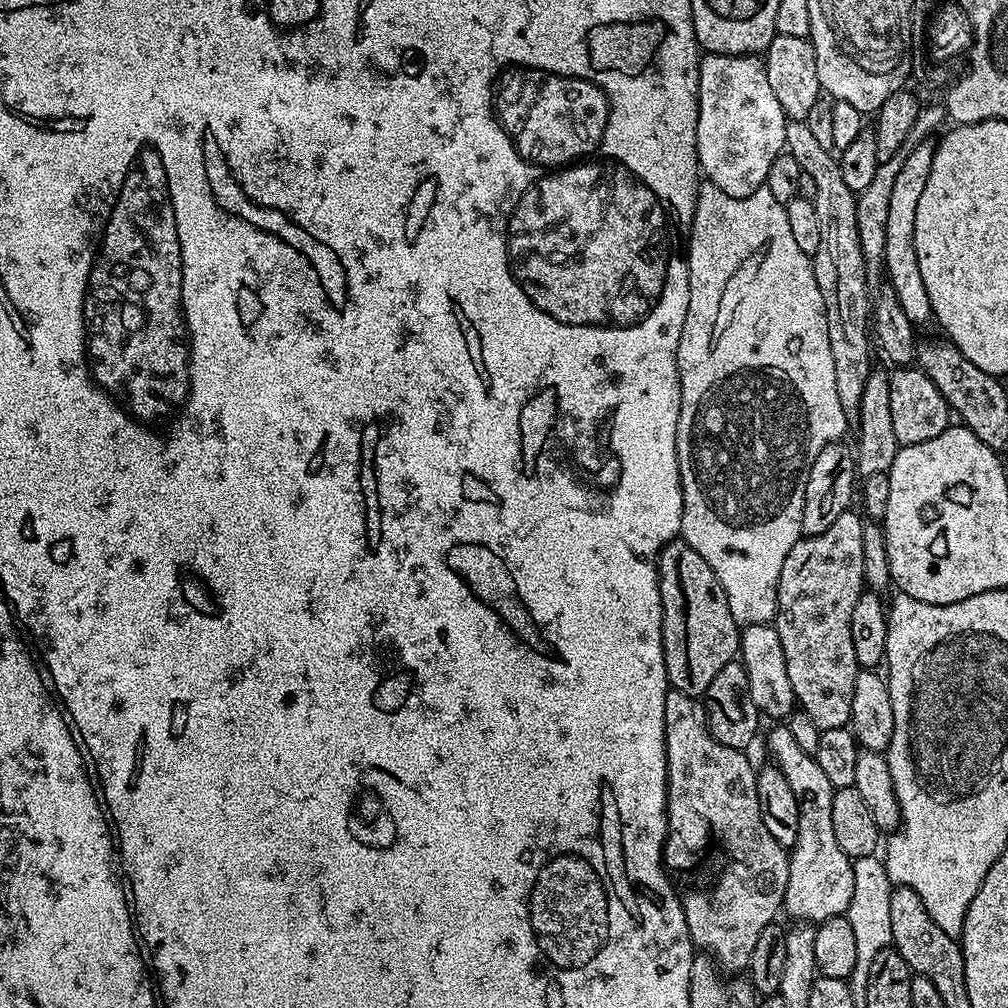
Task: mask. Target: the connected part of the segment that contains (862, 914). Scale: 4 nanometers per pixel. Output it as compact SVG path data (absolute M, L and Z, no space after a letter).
M879 855L863 856L852 860L852 869L854 870L854 894L850 898L846 915L851 928L854 929L854 938L858 938L858 962L851 974L850 983L853 994L860 998L864 994L864 983L868 980L870 962L874 962L874 957L892 944L890 898L894 885Z

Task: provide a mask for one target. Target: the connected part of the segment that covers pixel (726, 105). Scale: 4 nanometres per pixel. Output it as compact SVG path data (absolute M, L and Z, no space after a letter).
M705 55L700 62L698 82L698 134L696 135L696 157L701 173L707 183L718 186L734 198L746 198L754 190L765 187L767 174L774 160L785 151L784 139L788 120L782 110L782 102L770 86L768 71L763 59L754 56Z

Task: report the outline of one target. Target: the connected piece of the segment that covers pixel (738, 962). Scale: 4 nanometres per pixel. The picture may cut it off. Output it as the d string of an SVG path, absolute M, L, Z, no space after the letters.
M675 690L668 691L666 714L664 715L664 741L666 742L666 762L668 763L668 833L664 839L664 867L670 873L671 879L678 885L680 905L686 914L686 926L692 935L693 945L711 956L725 973L740 974L747 969L750 954L754 954L758 934L762 934L762 930L766 930L766 926L773 924L779 917L776 915L781 915L788 881L790 852L778 842L774 842L770 830L766 830L766 825L762 822L762 814L758 810L758 790L756 789L757 769L752 768L751 762L744 757L745 753L741 749L722 746L722 742L713 738L708 729L704 705L697 697Z

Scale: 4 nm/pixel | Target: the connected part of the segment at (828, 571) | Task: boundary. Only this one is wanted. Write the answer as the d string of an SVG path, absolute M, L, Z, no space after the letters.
M849 510L843 512L831 526L826 530L822 530L822 534L804 536L798 542L794 542L794 550L790 550L790 554L786 554L786 562L782 562L782 574L778 578L778 606L776 607L774 627L778 638L782 638L782 654L786 654L786 674L790 678L790 686L794 686L799 711L805 712L814 721L814 726L818 726L821 732L843 728L852 718L850 706L854 702L854 682L856 681L858 665L854 658L854 641L850 638L850 614L854 614L854 606L858 603L858 598L866 591L864 555L862 554L864 526L865 521L859 511Z

